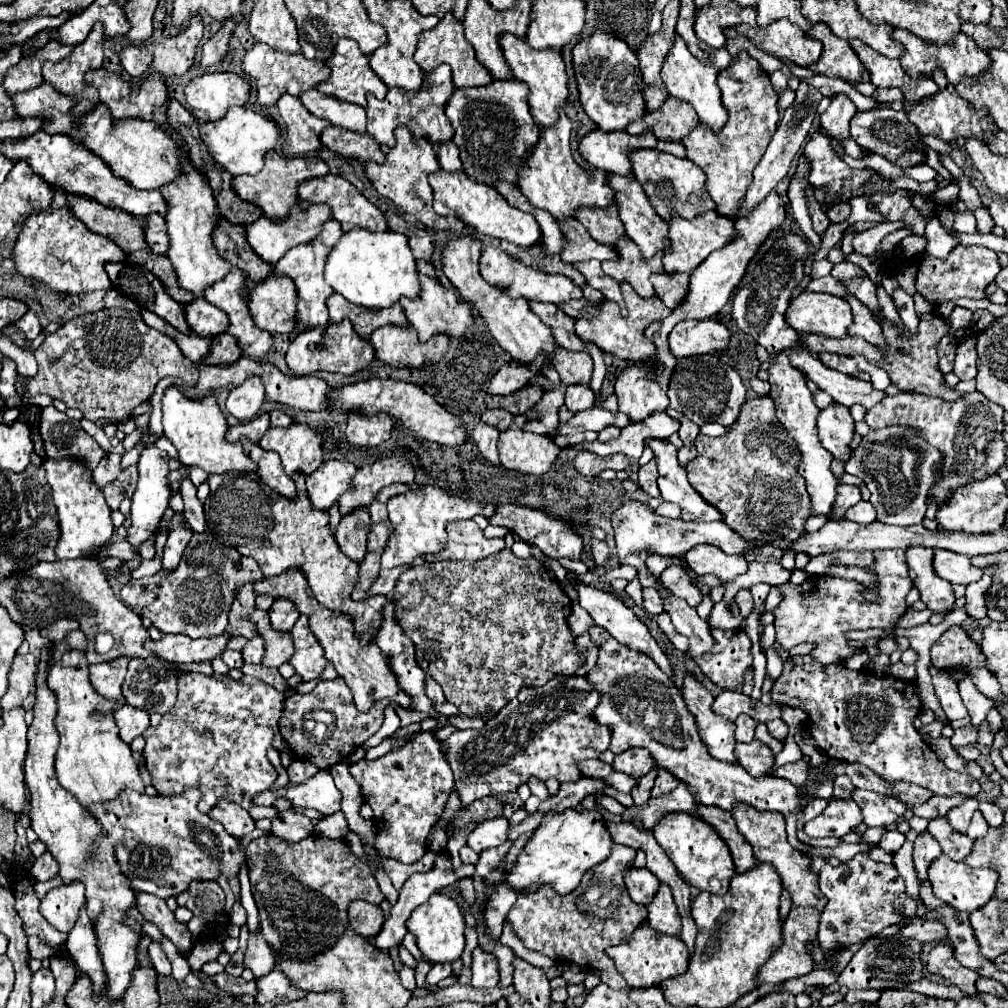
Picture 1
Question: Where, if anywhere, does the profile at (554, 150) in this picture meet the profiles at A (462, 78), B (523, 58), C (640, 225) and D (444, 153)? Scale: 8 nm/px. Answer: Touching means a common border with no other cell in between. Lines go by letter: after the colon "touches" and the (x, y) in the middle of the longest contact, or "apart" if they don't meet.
A: apart
B: touches (554, 121)
C: touches (610, 186)
D: apart

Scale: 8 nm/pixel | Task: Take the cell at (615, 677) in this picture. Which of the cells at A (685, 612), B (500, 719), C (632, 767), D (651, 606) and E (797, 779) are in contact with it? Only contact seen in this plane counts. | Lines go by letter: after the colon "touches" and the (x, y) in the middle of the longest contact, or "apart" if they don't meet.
A: apart
B: touches (595, 707)
C: touches (640, 748)
D: apart
E: touches (788, 781)

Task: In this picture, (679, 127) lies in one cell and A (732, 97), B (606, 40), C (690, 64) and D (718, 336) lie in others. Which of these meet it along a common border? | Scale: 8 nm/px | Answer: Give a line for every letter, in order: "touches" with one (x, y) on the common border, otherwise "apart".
A: touches (688, 131)
B: touches (633, 120)
C: touches (687, 103)
D: apart

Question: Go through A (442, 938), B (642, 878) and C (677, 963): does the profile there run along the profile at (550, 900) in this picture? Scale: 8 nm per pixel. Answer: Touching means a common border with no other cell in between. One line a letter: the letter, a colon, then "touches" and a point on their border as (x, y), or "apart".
A: apart
B: touches (627, 890)
C: touches (630, 933)

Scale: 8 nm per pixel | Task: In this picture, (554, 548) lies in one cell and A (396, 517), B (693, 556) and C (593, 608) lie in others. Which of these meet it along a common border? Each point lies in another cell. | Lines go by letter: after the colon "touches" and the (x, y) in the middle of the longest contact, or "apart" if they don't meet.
A: touches (493, 512)
B: apart
C: apart

